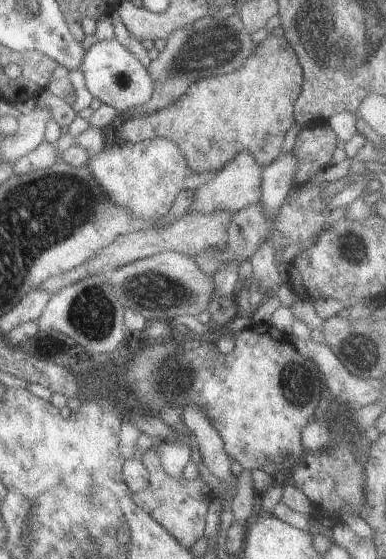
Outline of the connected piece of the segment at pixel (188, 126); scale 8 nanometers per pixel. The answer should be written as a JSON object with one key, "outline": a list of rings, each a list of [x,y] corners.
{"outline":[[[269,34],[259,45],[253,48],[248,58],[238,69],[228,74],[206,77],[192,83],[172,103],[161,111],[140,116],[126,116],[126,121],[114,131],[118,141],[134,144],[143,140],[163,138],[176,145],[181,152],[185,167],[192,174],[202,174],[220,170],[242,151],[248,151],[252,160],[264,168],[280,155],[281,143],[293,121],[293,104],[303,81],[297,55],[282,37]]]}

